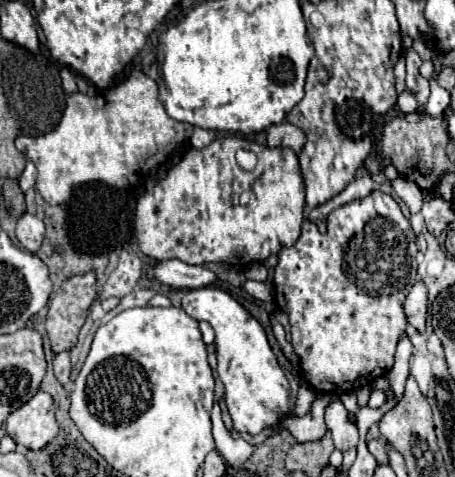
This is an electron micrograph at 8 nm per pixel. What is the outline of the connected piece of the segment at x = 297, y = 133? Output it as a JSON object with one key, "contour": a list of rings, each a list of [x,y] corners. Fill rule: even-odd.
{"contour":[[[282,121],[268,129],[268,145],[270,147],[290,147],[294,153],[300,153],[304,143],[306,143],[306,135],[288,121]]]}

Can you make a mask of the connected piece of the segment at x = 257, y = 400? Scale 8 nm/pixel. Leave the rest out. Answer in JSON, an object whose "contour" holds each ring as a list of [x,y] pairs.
{"contour":[[[218,287],[186,291],[182,309],[198,321],[208,321],[216,333],[218,375],[226,387],[226,405],[234,429],[256,435],[264,427],[272,427],[284,419],[290,411],[290,385],[268,345],[262,325],[236,299]]]}

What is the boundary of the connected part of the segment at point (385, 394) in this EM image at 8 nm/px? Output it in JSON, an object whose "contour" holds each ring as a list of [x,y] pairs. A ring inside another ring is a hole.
{"contour":[[[376,389],[376,391],[372,391],[372,395],[370,395],[368,407],[380,407],[380,405],[384,405],[388,399],[392,399],[392,393],[390,393],[390,391]]]}

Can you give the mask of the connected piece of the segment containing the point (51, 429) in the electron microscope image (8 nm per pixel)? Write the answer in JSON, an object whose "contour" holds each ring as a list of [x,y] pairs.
{"contour":[[[38,391],[28,403],[10,413],[6,431],[26,449],[42,449],[48,445],[58,435],[52,397],[46,391]]]}

